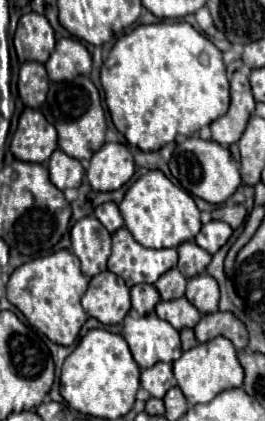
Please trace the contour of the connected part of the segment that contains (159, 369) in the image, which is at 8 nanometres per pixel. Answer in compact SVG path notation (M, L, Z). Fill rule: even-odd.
M156 364L156 366L148 368L148 370L142 370L140 384L142 384L142 388L146 392L150 392L150 396L162 398L168 392L168 388L176 386L172 366L170 364Z

